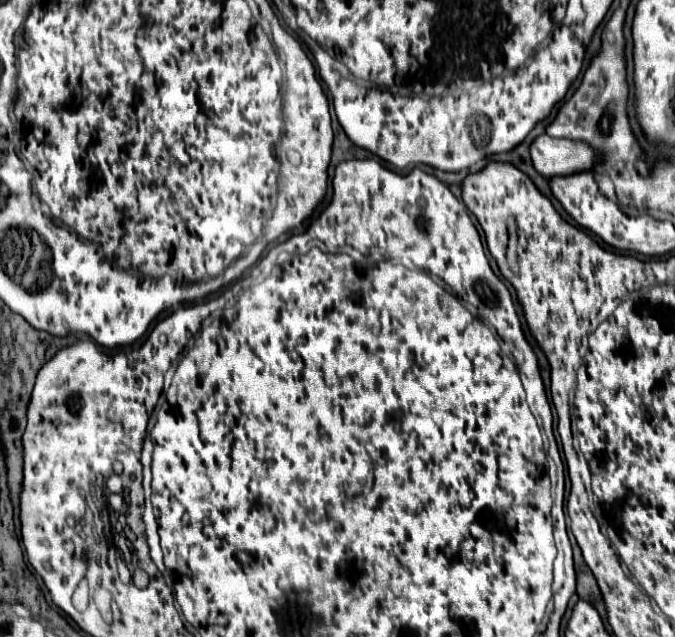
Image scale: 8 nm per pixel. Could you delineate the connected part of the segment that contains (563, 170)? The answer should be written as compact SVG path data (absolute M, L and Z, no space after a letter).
M539 135L531 145L531 161L537 173L549 179L555 175L571 175L583 169L591 169L595 151L579 141Z

